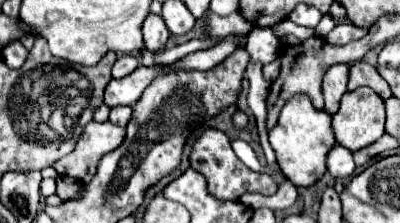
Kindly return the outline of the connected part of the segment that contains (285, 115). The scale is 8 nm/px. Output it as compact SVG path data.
M295 95L281 109L277 125L269 131L271 147L275 149L277 163L285 177L297 187L313 185L327 171L327 155L337 145L331 115L313 107L307 95Z

